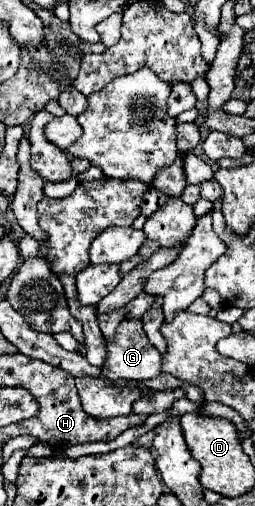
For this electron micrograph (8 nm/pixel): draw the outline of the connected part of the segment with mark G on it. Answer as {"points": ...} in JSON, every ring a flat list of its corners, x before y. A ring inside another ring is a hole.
{"points":[[122,320,116,338,106,342,108,360,102,366,110,380,150,380,160,374,162,354,148,342,140,320]]}

